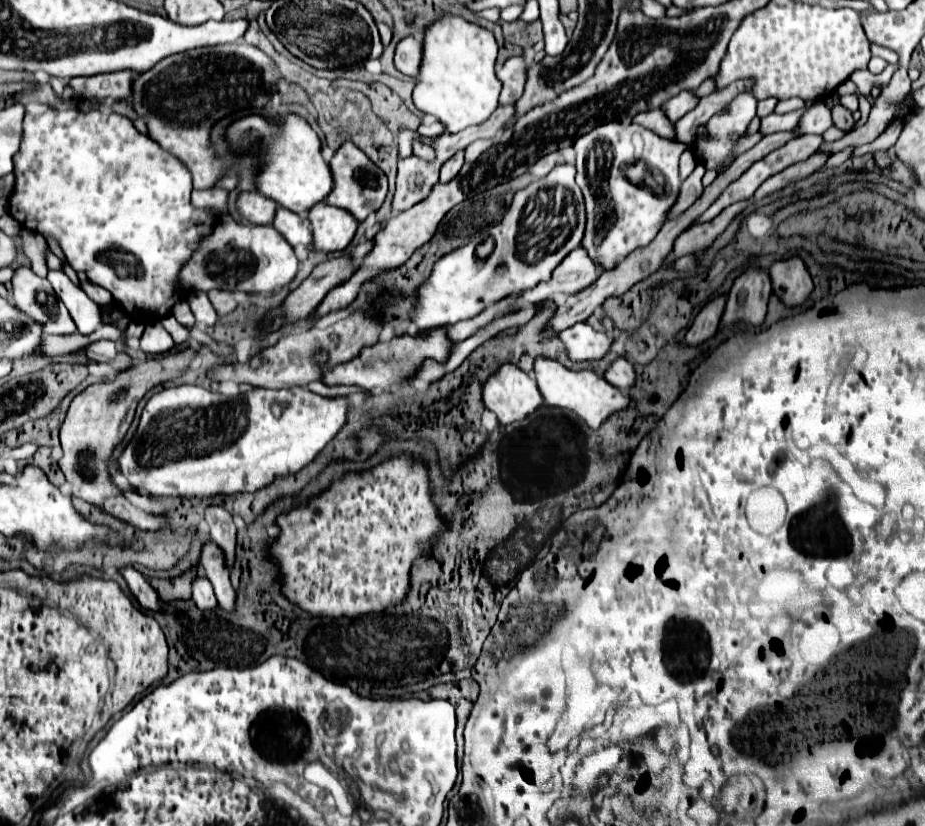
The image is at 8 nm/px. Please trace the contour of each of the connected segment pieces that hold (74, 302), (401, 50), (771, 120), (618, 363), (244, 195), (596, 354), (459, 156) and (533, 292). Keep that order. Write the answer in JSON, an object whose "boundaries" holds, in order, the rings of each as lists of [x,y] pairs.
{"boundaries":[[[[49,271],[47,273],[47,279],[49,283],[53,285],[57,297],[65,303],[65,307],[69,309],[77,329],[83,333],[83,335],[89,335],[93,333],[99,325],[101,325],[101,319],[99,319],[99,305],[95,301],[91,301],[85,291],[81,287],[77,287],[63,271]]],[[[403,37],[395,49],[395,67],[403,75],[417,77],[421,65],[421,41],[415,37]]],[[[817,99],[807,101],[805,107],[799,109],[799,111],[791,111],[791,113],[785,113],[785,115],[771,113],[771,115],[763,117],[763,119],[761,119],[761,131],[763,131],[765,135],[769,135],[769,133],[777,133],[777,131],[789,131],[791,127],[795,127],[795,125],[799,123],[799,119],[803,117],[803,113],[805,113],[813,103],[817,103]]],[[[619,357],[605,369],[605,379],[617,389],[629,389],[633,385],[633,381],[635,381],[633,373],[635,373],[633,365],[627,359]]],[[[241,191],[237,197],[237,211],[241,219],[253,225],[271,225],[275,217],[277,203],[263,197],[257,191]]],[[[575,323],[573,327],[563,329],[561,339],[573,361],[599,359],[609,351],[609,347],[613,343],[611,335],[599,333],[593,327],[589,327],[587,323]]],[[[457,151],[453,157],[449,157],[443,165],[441,165],[441,183],[451,181],[459,169],[463,167],[463,151]]],[[[577,247],[553,271],[551,281],[547,281],[547,283],[543,281],[537,287],[525,291],[521,299],[529,301],[529,303],[541,303],[541,301],[553,299],[557,295],[559,297],[573,295],[573,293],[587,289],[591,283],[595,283],[599,273],[601,271],[597,271],[597,263],[593,263],[593,259],[589,259],[589,255],[585,255],[583,247]]]]}

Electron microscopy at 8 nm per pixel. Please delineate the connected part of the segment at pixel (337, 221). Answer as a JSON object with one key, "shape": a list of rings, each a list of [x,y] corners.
{"shape":[[[317,203],[307,213],[313,231],[313,247],[317,251],[345,251],[357,231],[357,219],[349,211],[337,209],[327,203]]]}

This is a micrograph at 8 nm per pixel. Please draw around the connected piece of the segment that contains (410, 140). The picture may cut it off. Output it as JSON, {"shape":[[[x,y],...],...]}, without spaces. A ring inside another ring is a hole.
{"shape":[[[401,131],[401,133],[399,133],[399,137],[397,137],[397,141],[399,141],[399,149],[411,149],[415,141],[419,141],[419,143],[425,143],[425,145],[433,147],[433,139],[421,137],[417,131]]]}

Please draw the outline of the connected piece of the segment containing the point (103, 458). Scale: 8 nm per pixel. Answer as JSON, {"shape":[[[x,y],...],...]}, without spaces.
{"shape":[[[185,347],[171,355],[157,355],[143,363],[135,363],[133,367],[121,371],[115,379],[105,379],[97,385],[89,385],[87,389],[83,389],[79,395],[73,397],[67,417],[59,431],[61,447],[63,447],[63,457],[59,459],[59,467],[65,473],[65,479],[71,483],[71,493],[75,497],[89,501],[89,503],[101,507],[103,511],[111,513],[113,517],[123,519],[143,531],[147,531],[147,529],[155,531],[165,525],[161,517],[145,513],[127,501],[125,493],[113,483],[107,463],[113,455],[113,449],[123,441],[125,433],[129,431],[139,399],[151,387],[183,375],[189,369],[189,365],[197,359],[197,355],[199,355],[199,351],[193,347]]]}

